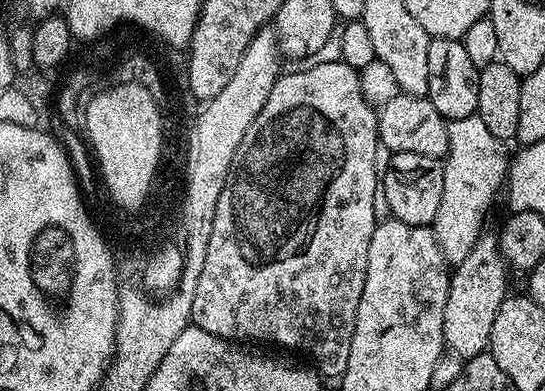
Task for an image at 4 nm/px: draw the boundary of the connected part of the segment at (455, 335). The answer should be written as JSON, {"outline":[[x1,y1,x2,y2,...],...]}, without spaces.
{"outline":[[482,232,475,247,471,247,468,258,463,259,463,263,452,270,447,307,443,310,443,339,446,350,466,359,488,350,491,327,507,293,507,269,501,259,501,246,497,244,497,233,489,232]]}

